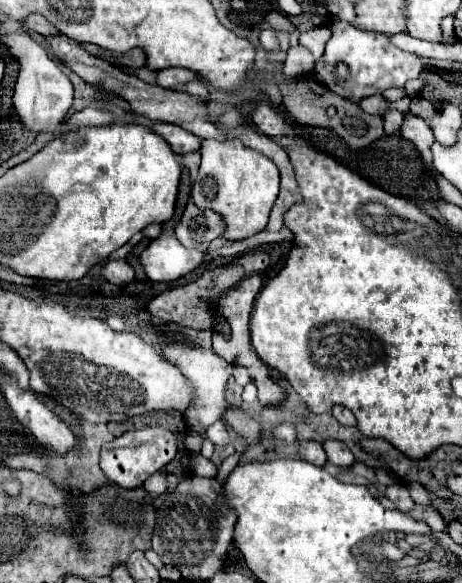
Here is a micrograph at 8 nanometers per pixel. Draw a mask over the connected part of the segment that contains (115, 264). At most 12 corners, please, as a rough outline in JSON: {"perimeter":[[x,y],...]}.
{"perimeter":[[125,259],[107,261],[103,277],[124,286],[133,281],[133,268]]}

